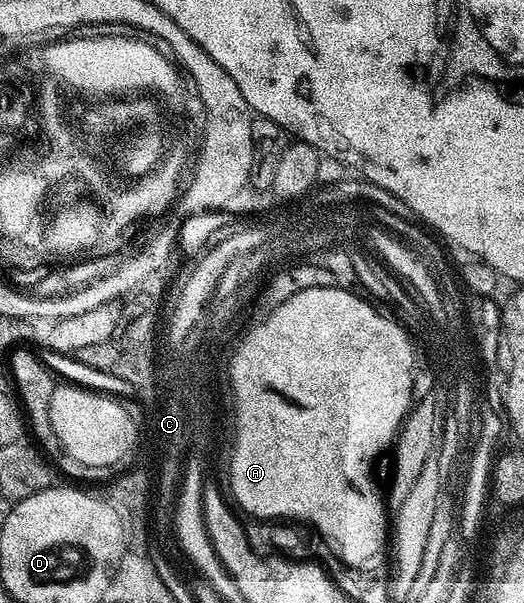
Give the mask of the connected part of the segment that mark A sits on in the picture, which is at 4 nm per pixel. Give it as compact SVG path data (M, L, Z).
M334 284L327 288L307 288L291 300L279 304L270 315L260 319L258 326L253 326L245 334L245 339L236 343L229 361L229 380L233 390L236 407L237 439L231 451L233 458L229 462L229 486L233 489L232 501L242 506L254 519L300 520L316 530L334 550L338 558L349 566L368 567L369 561L381 550L381 541L386 541L385 514L386 499L377 491L373 483L373 461L390 449L391 443L398 436L398 431L406 421L411 410L413 396L413 364L415 365L415 346L400 321L392 322L385 314L380 314L372 301L364 302L357 294L349 290L340 290Z

